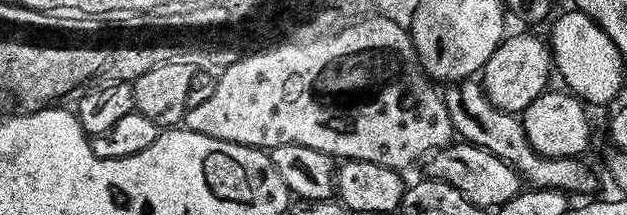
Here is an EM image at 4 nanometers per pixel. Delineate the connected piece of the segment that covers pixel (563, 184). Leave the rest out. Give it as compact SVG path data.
M463 81L449 86L446 91L448 112L452 118L455 134L465 143L486 149L494 153L506 165L510 165L520 174L521 180L529 188L538 191L562 191L576 195L592 197L596 191L596 179L590 168L579 158L546 159L528 144L521 116L507 115L492 104L480 81Z

